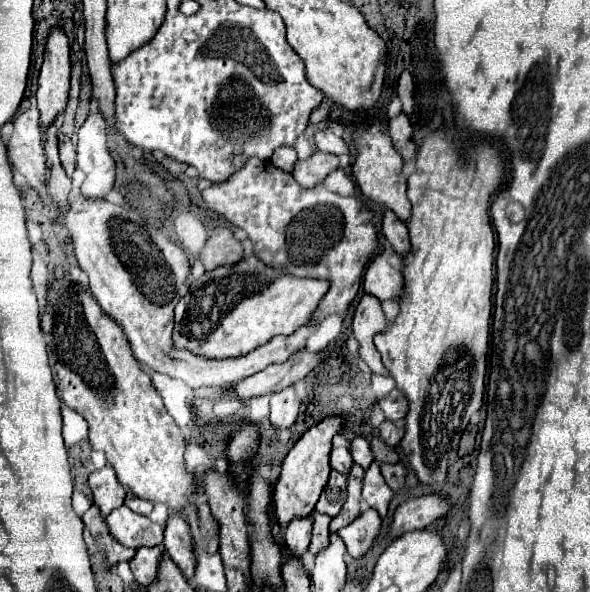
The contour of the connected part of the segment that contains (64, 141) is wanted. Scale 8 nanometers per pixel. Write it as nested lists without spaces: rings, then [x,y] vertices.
[[[59,134],[59,152],[61,152],[61,164],[67,172],[67,176],[71,176],[75,170],[75,146],[73,146],[71,138],[65,134]]]

